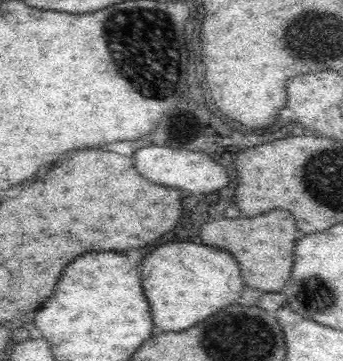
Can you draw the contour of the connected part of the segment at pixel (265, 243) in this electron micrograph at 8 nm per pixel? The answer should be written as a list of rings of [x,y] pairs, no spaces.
[[[267,211],[257,217],[239,217],[239,219],[215,219],[203,225],[201,239],[205,245],[219,245],[227,249],[239,263],[243,281],[249,287],[261,291],[281,291],[291,277],[293,265],[293,245],[295,245],[295,221],[289,211]]]

